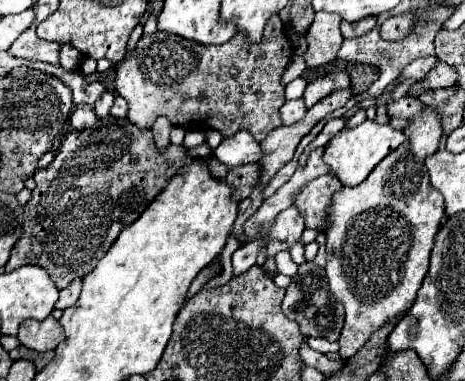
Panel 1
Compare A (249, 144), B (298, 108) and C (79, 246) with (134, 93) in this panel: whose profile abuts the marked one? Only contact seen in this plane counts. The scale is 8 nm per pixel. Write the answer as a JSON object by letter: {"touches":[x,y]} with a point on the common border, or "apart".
{"A":{"touches":[247,131]},"B":{"touches":[279,113]},"C":{"touches":[135,124]}}

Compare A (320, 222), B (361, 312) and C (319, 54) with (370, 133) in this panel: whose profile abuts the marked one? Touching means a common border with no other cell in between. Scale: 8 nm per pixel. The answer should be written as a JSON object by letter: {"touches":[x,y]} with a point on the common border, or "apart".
{"A":{"touches":[336,178]},"B":{"touches":[364,179]},"C":"apart"}

